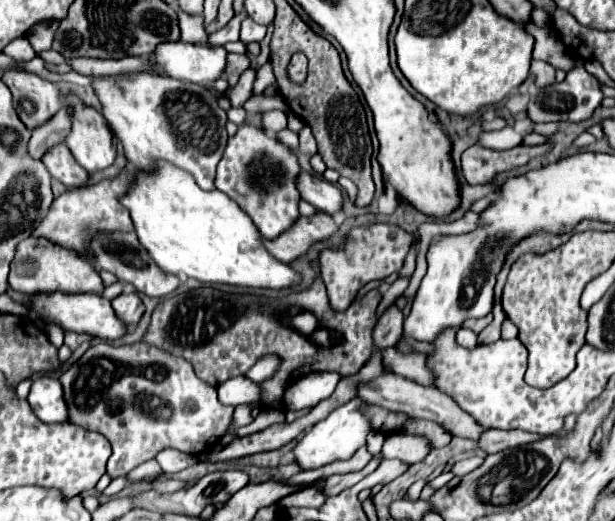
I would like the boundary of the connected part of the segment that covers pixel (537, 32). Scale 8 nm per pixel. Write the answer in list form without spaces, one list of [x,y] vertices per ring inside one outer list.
[[[524,23],[526,31],[536,39],[534,45],[534,59],[546,61],[554,65],[554,69],[564,69],[570,71],[570,67],[576,67],[576,63],[568,57],[564,43],[558,39],[556,31],[538,27],[536,23]]]

